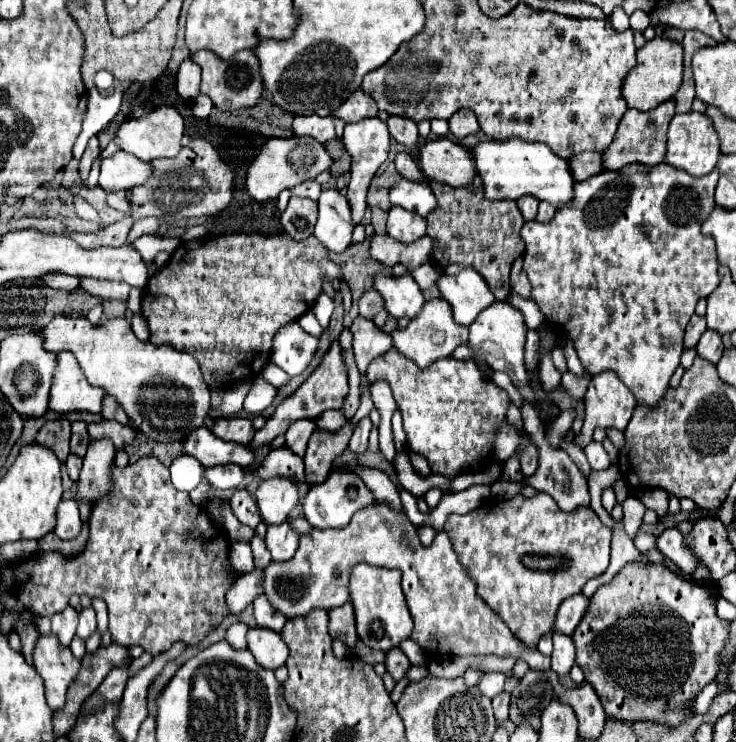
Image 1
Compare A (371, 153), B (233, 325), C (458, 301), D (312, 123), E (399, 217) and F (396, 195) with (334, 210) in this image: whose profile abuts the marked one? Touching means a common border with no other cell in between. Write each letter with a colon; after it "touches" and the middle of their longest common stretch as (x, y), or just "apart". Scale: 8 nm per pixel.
A: touches (350, 209)
B: touches (322, 243)
C: apart
D: apart
E: apart
F: apart

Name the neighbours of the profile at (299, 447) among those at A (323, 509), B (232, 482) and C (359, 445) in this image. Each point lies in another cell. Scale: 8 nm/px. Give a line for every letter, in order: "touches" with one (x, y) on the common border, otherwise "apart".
A: apart
B: apart
C: apart

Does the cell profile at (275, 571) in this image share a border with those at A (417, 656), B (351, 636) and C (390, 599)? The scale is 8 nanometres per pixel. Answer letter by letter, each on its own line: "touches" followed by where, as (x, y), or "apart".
A: touches (419, 646)
B: touches (337, 606)
C: touches (400, 585)

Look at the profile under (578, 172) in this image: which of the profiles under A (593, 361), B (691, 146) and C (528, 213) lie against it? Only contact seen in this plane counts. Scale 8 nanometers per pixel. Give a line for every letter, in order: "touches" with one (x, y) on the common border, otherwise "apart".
A: touches (588, 178)
B: apart
C: apart

